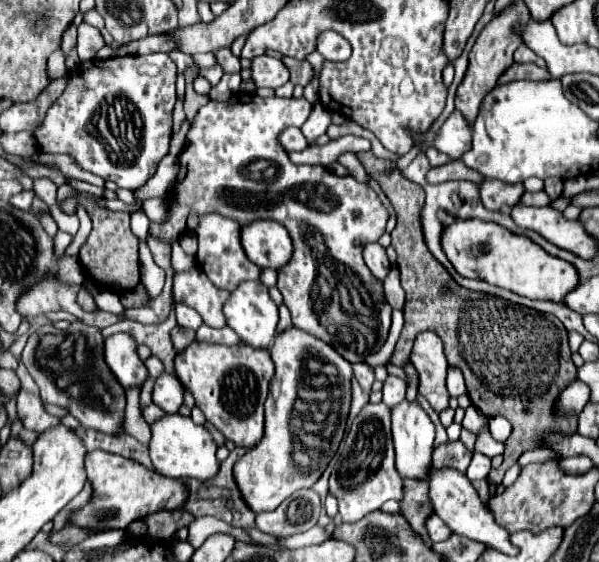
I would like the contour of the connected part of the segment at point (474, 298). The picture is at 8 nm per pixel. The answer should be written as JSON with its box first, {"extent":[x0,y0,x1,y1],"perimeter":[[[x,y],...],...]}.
{"extent":[357,151,577,485],"perimeter":[[[371,151],[359,153],[357,157],[363,163],[365,171],[381,185],[381,189],[385,191],[385,195],[389,197],[389,201],[397,213],[397,227],[391,233],[391,237],[393,237],[391,245],[397,253],[397,267],[401,271],[401,285],[407,293],[407,301],[405,301],[405,325],[403,325],[403,331],[399,335],[399,341],[395,345],[395,351],[393,351],[389,363],[403,367],[409,361],[413,339],[421,331],[427,331],[427,329],[435,331],[443,339],[447,363],[449,363],[449,367],[461,369],[465,383],[467,383],[467,393],[469,393],[473,405],[477,409],[481,409],[483,415],[489,415],[489,417],[503,415],[513,425],[513,435],[505,443],[503,465],[499,469],[491,469],[491,473],[487,477],[489,483],[499,485],[503,481],[505,471],[517,463],[517,459],[523,451],[539,447],[539,437],[545,431],[551,431],[551,429],[563,431],[563,433],[577,431],[575,417],[555,417],[553,415],[553,407],[555,407],[559,393],[569,383],[575,381],[575,371],[577,371],[571,361],[571,351],[567,345],[567,329],[563,327],[563,323],[559,323],[559,319],[555,315],[539,313],[535,309],[515,305],[511,301],[505,301],[505,299],[499,299],[499,297],[493,297],[487,293],[469,291],[469,289],[463,289],[461,285],[457,285],[449,277],[449,273],[443,269],[443,265],[429,253],[429,249],[423,241],[423,231],[421,231],[421,221],[419,221],[419,213],[425,203],[423,189],[417,183],[411,183],[409,179],[405,179],[401,175],[401,171],[397,169],[397,163],[391,159],[379,159]]]}

